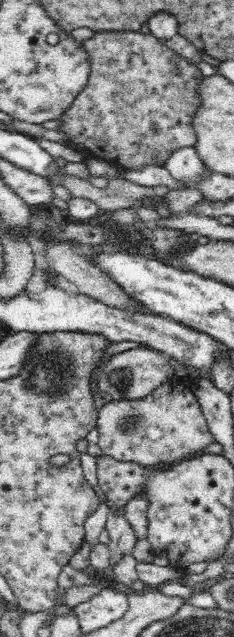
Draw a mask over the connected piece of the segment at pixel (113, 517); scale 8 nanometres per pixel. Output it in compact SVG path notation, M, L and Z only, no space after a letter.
M117 509L110 512L105 529L110 536L107 545L110 550L110 566L114 567L121 560L121 556L131 554L138 538L124 518L123 512Z

